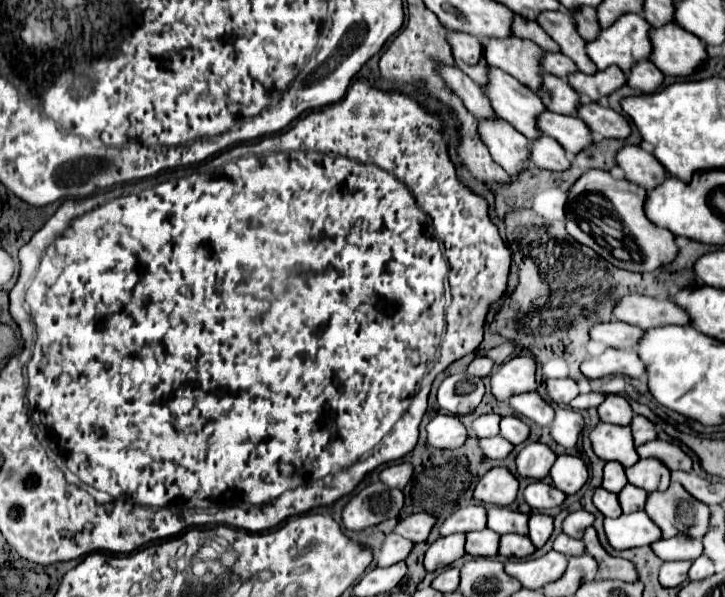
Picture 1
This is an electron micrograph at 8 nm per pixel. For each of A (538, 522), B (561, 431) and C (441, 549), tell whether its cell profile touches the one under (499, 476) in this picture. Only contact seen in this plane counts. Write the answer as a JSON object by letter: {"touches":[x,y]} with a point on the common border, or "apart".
{"A":"apart","B":"apart","C":"apart"}

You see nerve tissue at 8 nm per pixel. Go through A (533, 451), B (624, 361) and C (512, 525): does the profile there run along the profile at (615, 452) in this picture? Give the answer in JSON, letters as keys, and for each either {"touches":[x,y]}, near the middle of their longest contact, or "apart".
{"A":"apart","B":"apart","C":"apart"}

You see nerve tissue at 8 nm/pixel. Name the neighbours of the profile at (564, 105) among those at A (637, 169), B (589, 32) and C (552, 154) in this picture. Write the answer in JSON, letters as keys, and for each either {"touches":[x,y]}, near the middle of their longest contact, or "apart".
{"A":"apart","B":"apart","C":"apart"}

